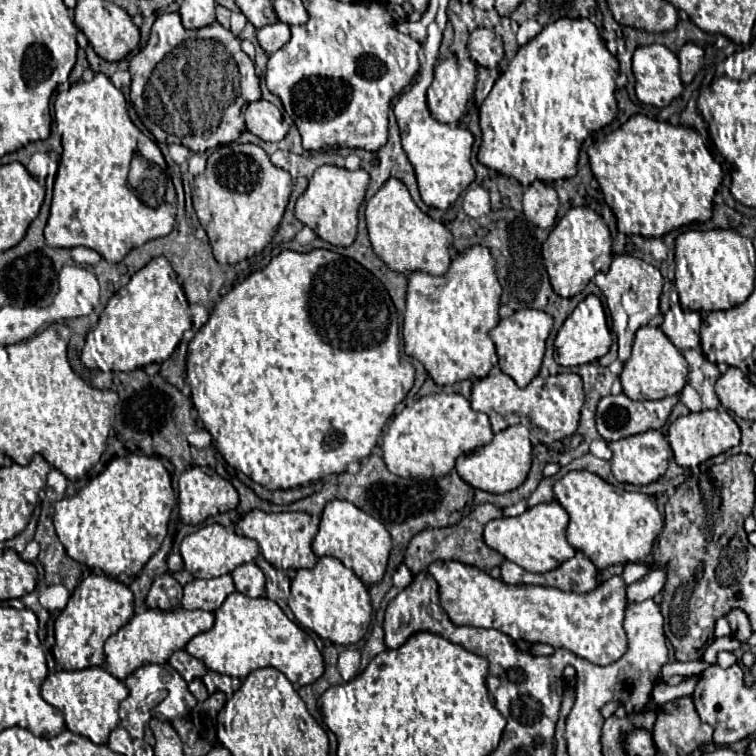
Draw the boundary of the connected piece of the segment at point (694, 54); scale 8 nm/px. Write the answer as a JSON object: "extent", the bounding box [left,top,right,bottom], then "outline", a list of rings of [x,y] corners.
{"extent":[678,42,704,84],"outline":[[[692,42],[684,44],[678,52],[678,60],[680,60],[680,78],[684,84],[690,84],[692,78],[696,76],[696,72],[702,66],[704,60],[704,50]]]}

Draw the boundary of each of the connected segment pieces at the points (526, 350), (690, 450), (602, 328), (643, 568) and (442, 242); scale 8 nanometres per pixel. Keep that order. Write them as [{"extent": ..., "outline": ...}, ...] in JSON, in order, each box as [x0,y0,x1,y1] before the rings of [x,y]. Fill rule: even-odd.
[{"extent":[490,308,552,388],"outline":[[[522,308],[518,312],[514,312],[510,318],[502,318],[498,322],[498,326],[490,330],[490,338],[492,338],[498,358],[500,358],[500,370],[506,372],[508,376],[512,376],[512,380],[520,388],[526,388],[530,384],[530,380],[538,374],[550,330],[552,330],[552,316],[542,310],[534,310],[534,308]]]},{"extent":[666,410,740,477],"outline":[[[702,410],[702,412],[696,412],[696,414],[680,416],[668,426],[666,436],[668,436],[670,448],[674,452],[676,464],[697,477],[703,474],[700,471],[700,465],[706,462],[708,458],[718,456],[718,454],[722,454],[722,452],[740,444],[738,424],[734,422],[734,418],[730,414],[718,412],[718,410]]]},{"extent":[554,296,612,366],"outline":[[[586,296],[576,308],[574,312],[566,318],[566,322],[562,324],[562,328],[556,334],[554,340],[554,358],[560,366],[580,366],[580,364],[588,364],[594,362],[598,358],[602,358],[608,348],[612,344],[612,336],[608,330],[608,322],[606,322],[606,314],[602,308],[602,302],[598,296]]]},{"extent":[622,562,650,584],"outline":[[[632,562],[632,564],[626,564],[624,566],[624,572],[622,572],[622,578],[624,578],[624,582],[626,584],[632,584],[632,582],[636,582],[636,580],[640,580],[642,576],[646,576],[650,572],[650,564],[640,564],[640,562]]]},{"extent":[366,178,454,276],"outline":[[[390,178],[374,194],[374,198],[368,200],[366,224],[374,254],[378,254],[378,258],[382,258],[382,262],[386,262],[390,270],[400,274],[412,274],[414,270],[422,270],[438,276],[450,268],[450,246],[454,240],[452,232],[420,210],[400,180]]]}]

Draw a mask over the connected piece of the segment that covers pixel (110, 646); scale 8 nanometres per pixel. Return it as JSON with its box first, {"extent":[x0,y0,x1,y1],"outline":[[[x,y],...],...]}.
{"extent":[104,608,214,680],"outline":[[[174,608],[174,610],[146,610],[142,614],[134,614],[132,620],[122,626],[116,634],[112,634],[106,644],[106,662],[104,668],[118,680],[126,680],[126,676],[140,666],[146,664],[164,664],[168,658],[186,646],[186,642],[200,634],[206,632],[214,626],[214,614],[206,610],[184,610],[184,608]]]}

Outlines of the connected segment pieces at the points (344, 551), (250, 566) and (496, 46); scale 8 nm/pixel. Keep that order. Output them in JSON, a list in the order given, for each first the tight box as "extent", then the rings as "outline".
[{"extent":[312,500,392,586],"outline":[[[332,500],[326,504],[320,520],[320,530],[312,542],[312,552],[318,558],[320,556],[338,558],[346,568],[354,570],[354,574],[366,586],[378,584],[382,580],[390,548],[392,548],[392,540],[384,524],[346,500]]]},{"extent":[232,562,264,598],"outline":[[[248,562],[248,564],[242,564],[238,566],[234,572],[232,572],[232,578],[234,578],[234,584],[236,584],[236,590],[244,596],[250,596],[250,598],[260,598],[264,596],[264,574],[262,570],[254,564],[254,562]]]},{"extent":[468,28,504,68],"outline":[[[476,28],[468,38],[468,52],[480,66],[496,68],[498,62],[504,58],[502,38],[488,28]]]}]

